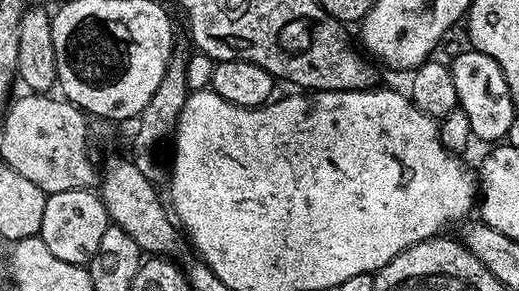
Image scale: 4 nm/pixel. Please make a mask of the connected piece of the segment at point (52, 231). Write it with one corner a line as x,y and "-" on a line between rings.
71,189
49,193
46,199
46,211
42,211
42,227
39,236
50,250
50,255
62,259
62,263
74,263
87,266
94,251
98,251
98,242
106,235
110,222
108,212
99,196
92,189

